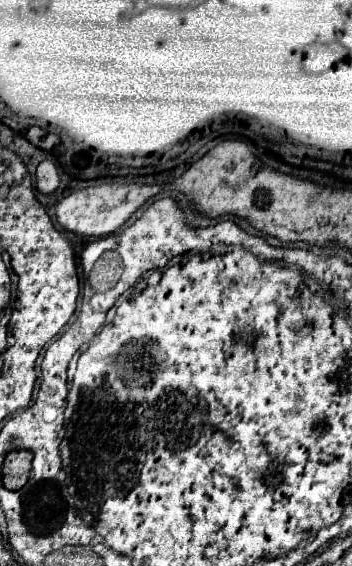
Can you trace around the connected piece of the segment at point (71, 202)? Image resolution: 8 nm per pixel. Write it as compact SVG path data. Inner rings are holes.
M111 184L85 188L85 190L73 190L57 204L57 222L61 228L79 234L79 236L102 237L119 230L121 224L151 196L161 192L159 186L139 186L139 184ZM77 208L77 216L75 216Z

